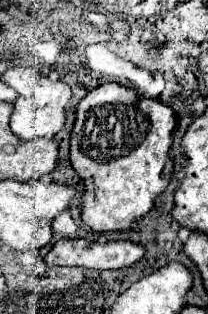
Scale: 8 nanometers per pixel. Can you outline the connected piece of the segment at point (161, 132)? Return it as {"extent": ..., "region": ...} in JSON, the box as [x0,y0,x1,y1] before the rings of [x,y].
{"extent":[70,83,178,231],"region":[[[104,83],[90,91],[76,109],[76,125],[70,135],[70,163],[84,179],[86,191],[82,199],[82,221],[94,231],[126,231],[150,209],[154,209],[156,197],[168,187],[172,177],[170,145],[178,123],[178,115],[172,107],[158,99],[146,99],[118,83]]]}

